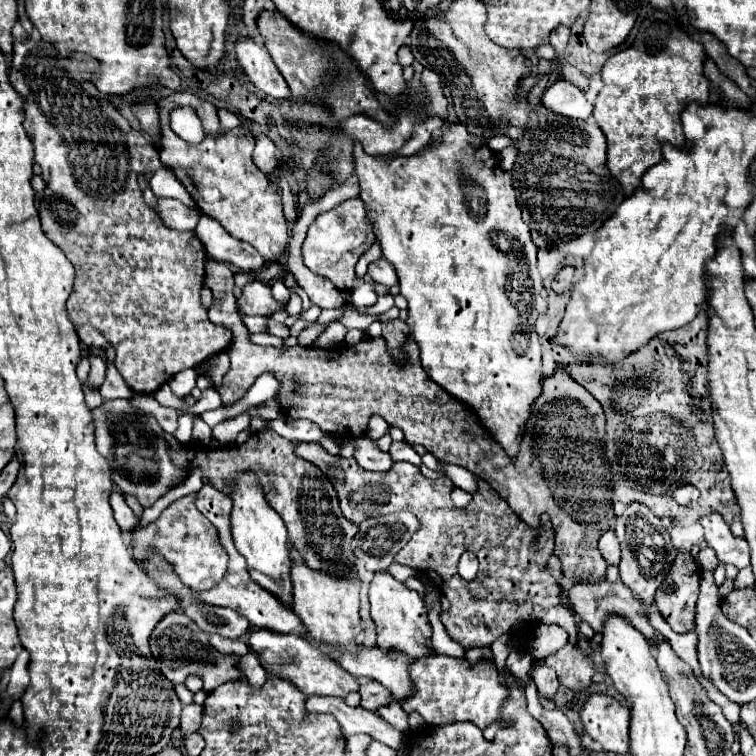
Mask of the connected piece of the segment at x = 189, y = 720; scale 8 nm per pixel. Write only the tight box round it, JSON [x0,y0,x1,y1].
[181,704,203,739]

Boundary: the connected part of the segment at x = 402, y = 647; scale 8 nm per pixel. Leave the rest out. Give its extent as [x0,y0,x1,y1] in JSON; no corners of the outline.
[369,570,433,660]

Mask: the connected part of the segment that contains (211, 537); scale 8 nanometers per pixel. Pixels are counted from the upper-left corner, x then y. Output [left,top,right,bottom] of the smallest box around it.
[133,492,229,592]

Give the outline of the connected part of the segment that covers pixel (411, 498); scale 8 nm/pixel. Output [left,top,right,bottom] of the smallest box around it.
[293,442,577,648]

